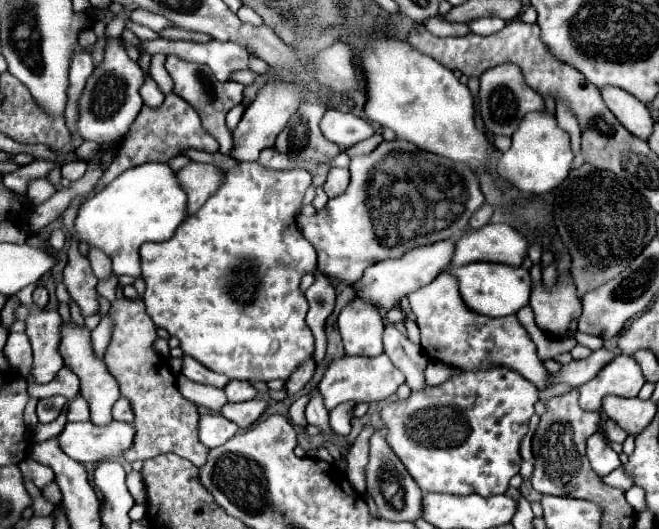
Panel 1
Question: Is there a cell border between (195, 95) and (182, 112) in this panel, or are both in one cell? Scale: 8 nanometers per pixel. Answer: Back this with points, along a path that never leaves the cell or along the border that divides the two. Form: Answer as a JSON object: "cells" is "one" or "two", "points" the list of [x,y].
{"cells":"two","points":[[172,93],[177,94],[177,96],[180,96],[193,106],[205,130],[219,143],[219,151]]}

